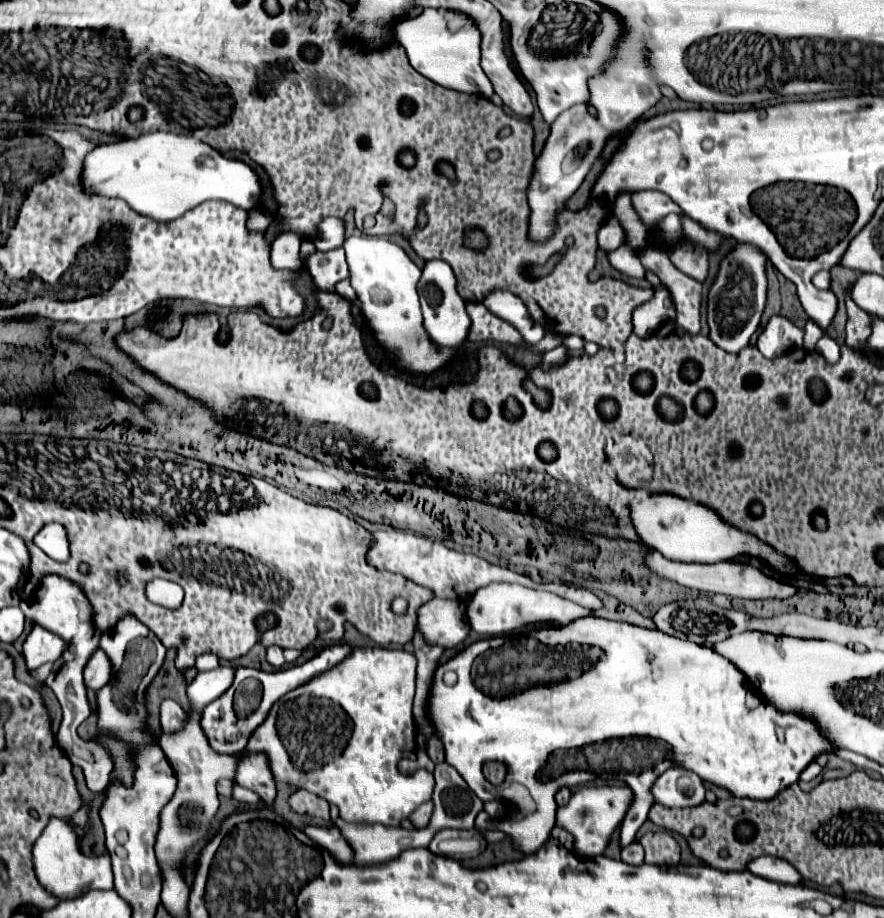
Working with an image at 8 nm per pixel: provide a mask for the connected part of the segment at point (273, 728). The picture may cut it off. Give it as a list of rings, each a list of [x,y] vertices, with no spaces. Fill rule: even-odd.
[[[354,648],[352,656],[348,660],[344,660],[344,664],[312,678],[308,684],[284,694],[270,710],[268,720],[264,720],[254,734],[250,736],[244,754],[266,754],[268,758],[268,766],[270,772],[274,776],[276,782],[286,782],[292,784],[296,788],[304,788],[308,792],[314,792],[318,796],[322,796],[324,800],[328,800],[330,804],[338,806],[340,810],[340,818],[348,824],[384,824],[384,826],[400,826],[402,820],[406,820],[420,804],[428,802],[432,798],[432,790],[434,790],[434,776],[426,770],[416,770],[414,774],[400,774],[398,772],[398,762],[402,758],[408,760],[416,760],[416,728],[414,728],[414,714],[412,714],[412,700],[414,700],[414,688],[416,688],[416,658],[414,654],[406,652],[406,650],[386,650],[386,648]],[[336,744],[346,744],[346,748],[336,756]]]

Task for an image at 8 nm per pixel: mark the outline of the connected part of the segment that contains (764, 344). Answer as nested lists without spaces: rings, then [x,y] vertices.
[[[772,316],[770,322],[764,326],[762,334],[756,340],[756,348],[762,352],[764,358],[776,358],[790,348],[802,346],[804,330],[794,326],[784,316]]]

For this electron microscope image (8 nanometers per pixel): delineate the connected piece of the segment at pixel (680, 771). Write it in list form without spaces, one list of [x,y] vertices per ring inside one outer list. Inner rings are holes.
[[[668,768],[668,772],[656,780],[652,794],[654,800],[664,806],[686,808],[702,804],[706,788],[696,772],[684,768]]]

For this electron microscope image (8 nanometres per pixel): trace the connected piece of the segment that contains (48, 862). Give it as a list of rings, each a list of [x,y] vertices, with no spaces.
[[[52,816],[48,826],[44,828],[42,836],[36,840],[32,848],[32,862],[38,882],[44,886],[46,892],[50,892],[54,898],[64,900],[76,900],[84,896],[88,890],[110,890],[112,888],[112,866],[108,852],[102,856],[88,858],[78,848],[78,838],[72,826],[68,826],[64,820]]]

